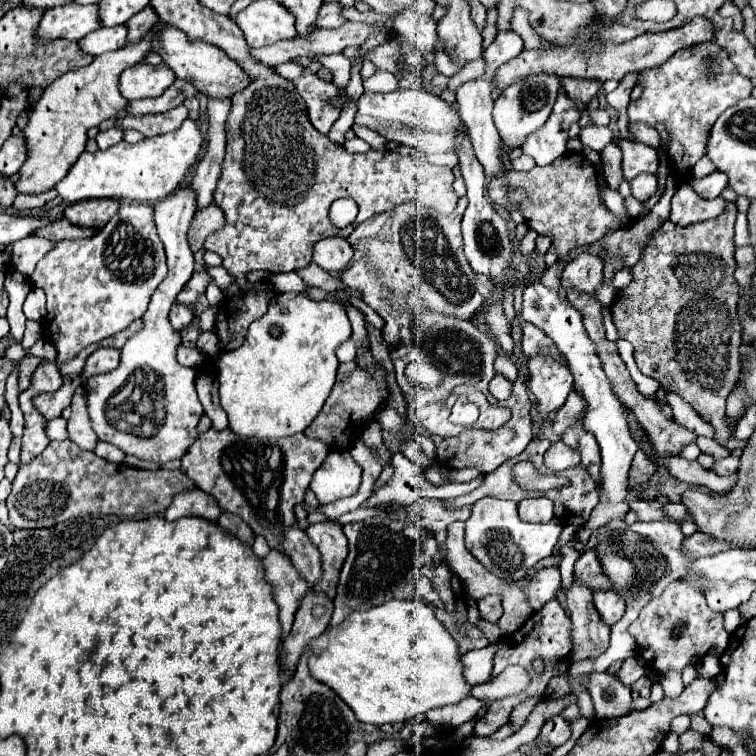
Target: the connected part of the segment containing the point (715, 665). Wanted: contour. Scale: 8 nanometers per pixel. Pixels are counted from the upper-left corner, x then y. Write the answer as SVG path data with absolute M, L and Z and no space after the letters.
M707 654L698 665L698 677L714 678L722 672L720 658L717 655Z

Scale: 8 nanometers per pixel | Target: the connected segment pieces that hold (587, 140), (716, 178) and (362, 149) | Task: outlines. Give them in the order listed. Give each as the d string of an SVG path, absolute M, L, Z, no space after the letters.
M593 125L593 127L585 127L585 129L579 131L579 141L593 151L603 151L605 145L611 141L611 137L613 135L611 135L609 127Z
M713 171L707 177L701 179L691 179L691 187L695 189L695 193L703 199L715 199L721 195L721 191L727 187L727 177L721 171Z
M355 137L355 139L351 139L351 141L345 141L345 143L343 143L343 149L347 149L349 153L367 153L367 151L371 149L371 145L367 145L363 139Z

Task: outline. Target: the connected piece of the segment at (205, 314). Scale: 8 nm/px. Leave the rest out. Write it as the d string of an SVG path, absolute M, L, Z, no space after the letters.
M208 307L202 312L199 317L202 332L212 331L214 329L217 311L218 308L216 307Z

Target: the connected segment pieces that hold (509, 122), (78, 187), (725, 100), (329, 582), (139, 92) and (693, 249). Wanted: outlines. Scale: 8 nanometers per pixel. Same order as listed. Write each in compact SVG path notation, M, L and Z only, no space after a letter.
M551 73L527 75L523 81L509 85L499 95L499 99L495 101L495 107L493 107L493 121L495 121L495 127L501 135L501 139L513 147L513 145L521 145L529 133L537 131L549 119L559 87L561 87L559 77L551 75Z
M185 119L183 125L165 135L145 137L143 141L131 145L121 141L107 151L83 151L75 167L67 171L67 175L55 185L55 191L61 199L75 203L81 199L93 197L113 197L113 199L131 199L139 203L155 203L169 193L173 193L181 181L185 179L187 169L197 161L201 153L201 133L195 121Z
M701 43L683 49L663 65L641 71L637 83L643 85L643 95L629 103L629 123L647 123L651 127L659 121L667 123L671 131L669 159L679 181L689 181L691 167L705 155L707 137L717 117L741 99L747 99L753 91L751 79L735 69L727 51L717 43Z
M333 521L311 525L307 529L309 539L315 541L315 547L321 553L321 565L323 565L323 577L313 589L315 591L321 589L323 593L327 593L329 599L333 599L337 593L339 571L347 557L347 537L343 535L341 529L343 527Z
M137 63L121 73L119 91L127 101L159 97L169 85L173 85L173 81L175 81L175 73L171 73L171 69L165 63L155 67Z
M727 201L727 211L719 217L695 225L675 225L669 219L651 235L645 243L641 259L629 269L631 283L617 291L611 305L613 323L619 337L627 339L635 347L635 361L643 375L653 377L667 391L681 395L693 409L713 425L719 443L729 439L725 423L725 399L739 381L739 345L741 345L741 321L737 319L737 281L733 271L737 267L733 259L733 225L737 207L735 201Z

